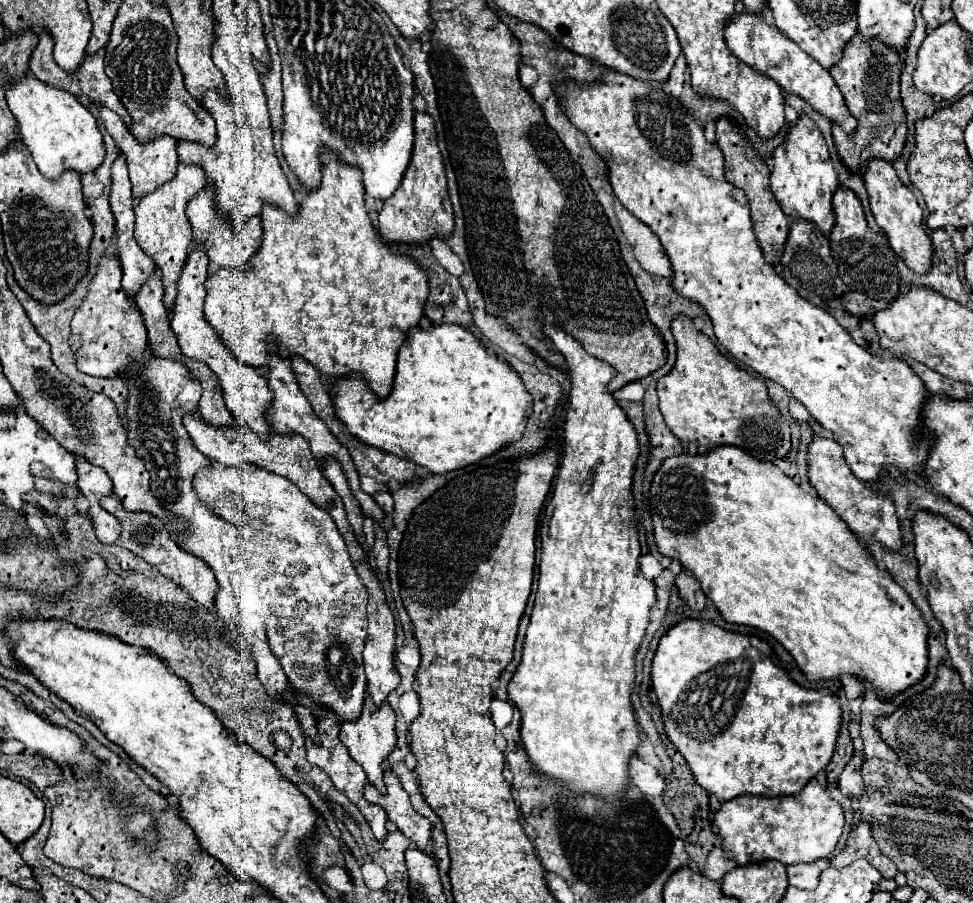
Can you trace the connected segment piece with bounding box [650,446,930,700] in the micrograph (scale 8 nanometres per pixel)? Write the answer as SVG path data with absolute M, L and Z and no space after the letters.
M718 446L708 454L696 454L696 456L688 456L688 454L674 456L674 458L664 460L662 468L656 472L652 480L650 506L652 506L654 538L656 538L660 554L672 560L678 560L700 582L704 594L714 602L714 606L720 610L726 622L752 626L776 638L792 654L798 668L810 682L840 680L842 676L850 674L858 680L866 680L874 688L878 698L890 700L926 676L930 626L926 624L922 612L914 606L910 596L906 596L906 590L902 590L902 586L898 586L886 570L878 568L876 560L872 560L872 554L854 536L854 532L846 526L846 522L822 498L816 498L804 492L776 464L760 462L736 446Z

